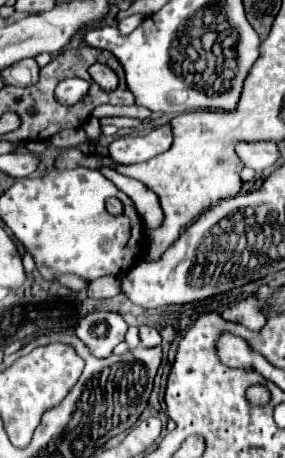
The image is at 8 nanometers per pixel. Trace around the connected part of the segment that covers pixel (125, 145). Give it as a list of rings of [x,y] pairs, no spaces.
[[[158,125],[150,135],[146,137],[124,136],[114,139],[110,143],[110,157],[122,165],[130,163],[142,163],[150,157],[168,151],[172,145],[172,131],[170,125]]]

